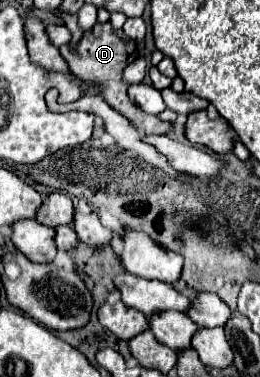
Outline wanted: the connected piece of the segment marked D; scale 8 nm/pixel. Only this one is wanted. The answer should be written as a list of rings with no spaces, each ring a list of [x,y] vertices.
[[[95,22],[93,28],[85,30],[83,38],[75,44],[75,52],[71,52],[71,46],[69,46],[69,44],[61,46],[59,50],[61,50],[61,56],[65,58],[69,70],[71,70],[77,78],[81,78],[81,80],[85,80],[85,82],[97,84],[97,86],[103,90],[105,102],[107,102],[109,106],[113,106],[117,112],[121,112],[125,118],[129,118],[135,128],[143,130],[145,134],[167,134],[167,132],[169,132],[171,124],[161,122],[157,116],[149,116],[149,114],[141,112],[141,110],[129,100],[129,94],[127,94],[129,84],[123,80],[123,70],[125,70],[127,64],[131,64],[131,62],[139,56],[139,54],[137,54],[137,44],[135,44],[129,36],[125,36],[121,30],[119,30],[119,32],[113,30],[111,22],[105,22],[105,24]]]

